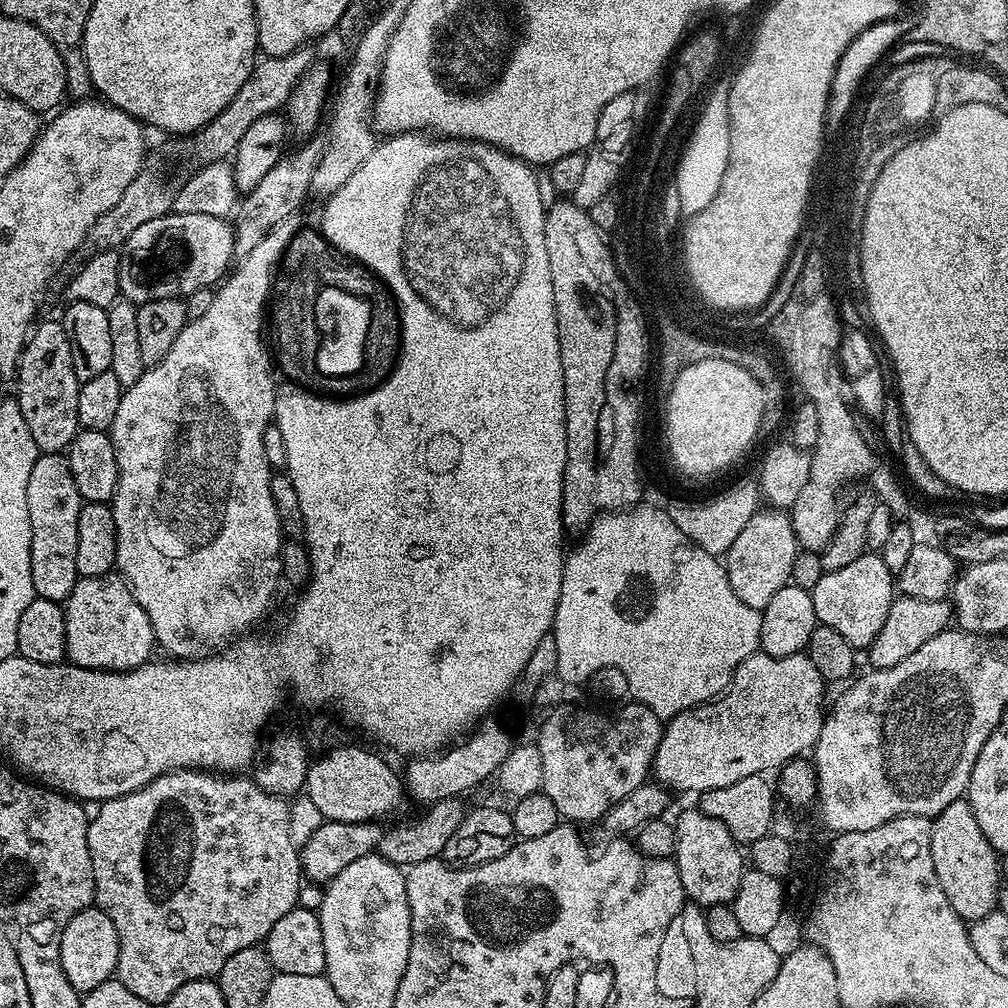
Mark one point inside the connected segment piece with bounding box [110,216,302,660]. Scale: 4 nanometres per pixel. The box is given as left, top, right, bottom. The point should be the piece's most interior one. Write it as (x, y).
(199, 537)

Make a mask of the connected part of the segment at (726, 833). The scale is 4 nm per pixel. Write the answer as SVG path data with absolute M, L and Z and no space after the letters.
M696 806L686 809L680 817L675 818L674 825L674 859L678 866L678 878L682 878L685 897L693 905L703 906L705 909L712 908L715 904L731 905L746 871L746 856L745 853L744 856L740 853L743 851L728 827L718 822L718 818L710 818L710 814L700 811Z

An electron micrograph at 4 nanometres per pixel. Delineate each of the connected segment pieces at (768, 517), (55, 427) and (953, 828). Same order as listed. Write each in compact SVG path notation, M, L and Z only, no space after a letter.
M771 506L761 507L752 515L750 522L746 522L742 534L734 538L734 546L730 546L726 553L726 567L734 594L738 594L746 606L764 609L770 598L774 598L774 594L791 581L797 551L791 515Z
M59 319L42 320L31 329L20 362L16 365L14 399L22 410L22 418L26 418L26 426L30 426L37 453L60 454L81 431L78 394L82 381L78 374L74 374L74 354L63 323Z
M967 799L950 802L950 806L946 806L946 810L942 810L932 820L930 858L934 858L934 874L938 874L938 882L942 882L942 894L946 894L946 902L950 902L954 914L958 914L961 920L975 922L997 911L1002 887L1000 860L990 842L986 842L986 836L982 834L982 828L978 826L978 820L974 818Z

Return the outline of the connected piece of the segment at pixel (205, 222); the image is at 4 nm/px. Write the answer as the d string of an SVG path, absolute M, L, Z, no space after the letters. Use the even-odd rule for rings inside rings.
M171 211L167 216L142 222L142 226L138 226L138 230L134 230L134 234L130 234L130 238L124 241L120 257L120 295L137 306L167 296L187 298L198 290L219 285L233 267L235 256L236 234L227 219L211 217L210 214L182 214Z

